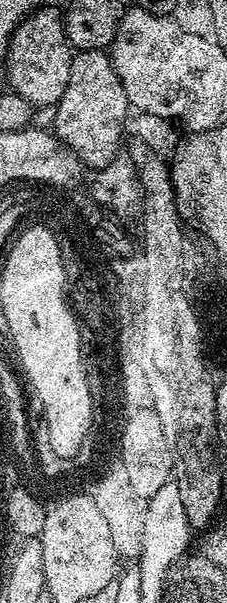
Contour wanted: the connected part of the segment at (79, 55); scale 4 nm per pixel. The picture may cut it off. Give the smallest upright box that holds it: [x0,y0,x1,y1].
[53,50,129,170]

